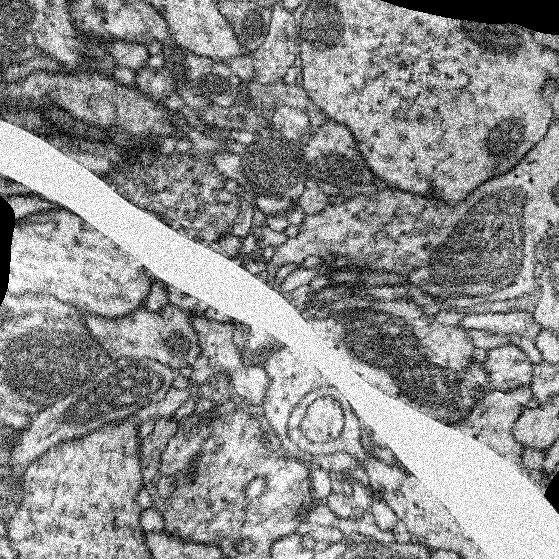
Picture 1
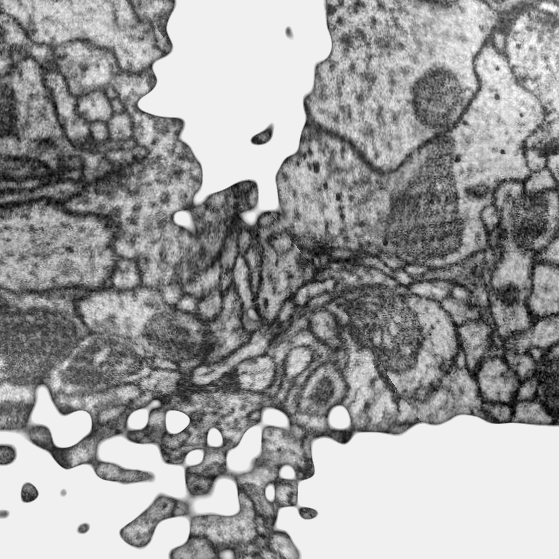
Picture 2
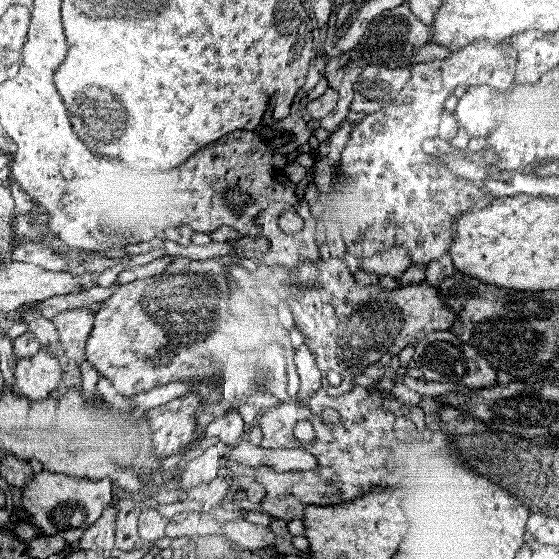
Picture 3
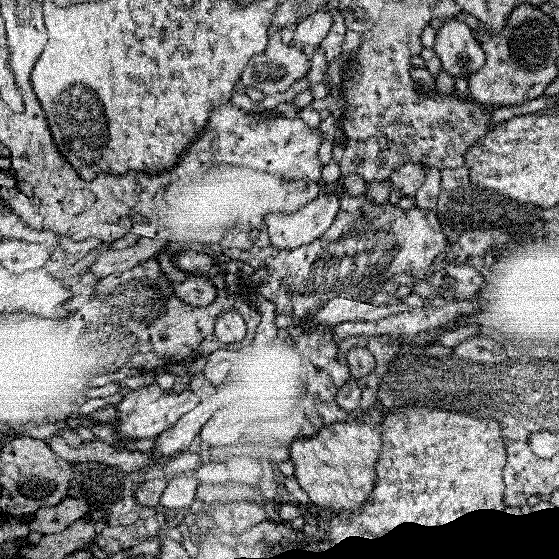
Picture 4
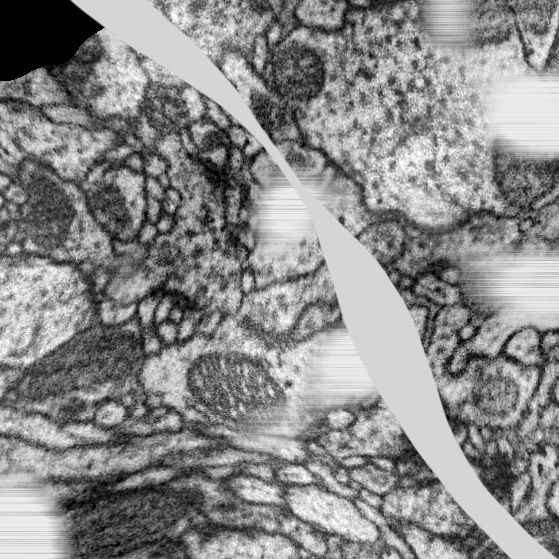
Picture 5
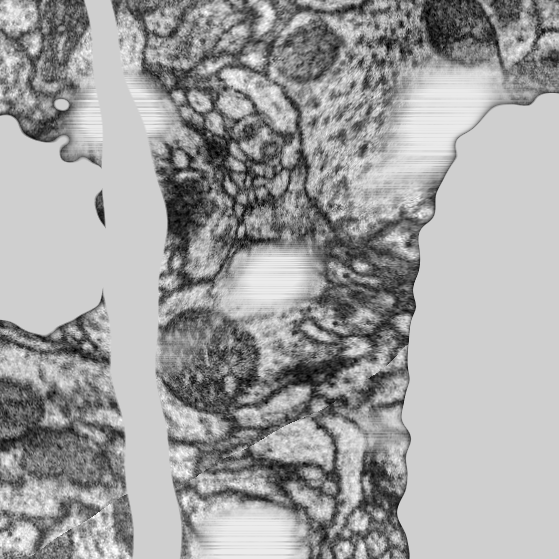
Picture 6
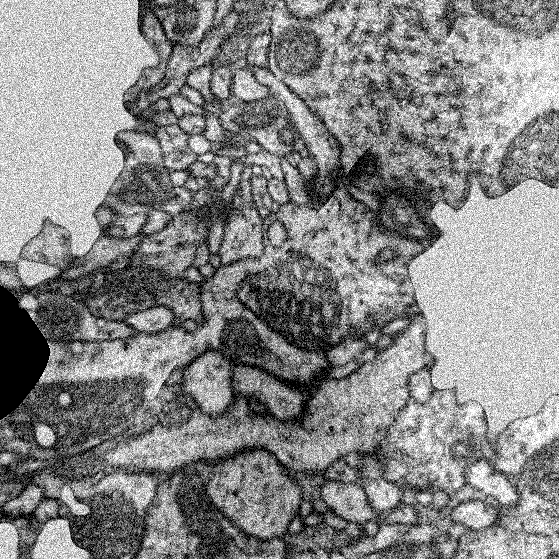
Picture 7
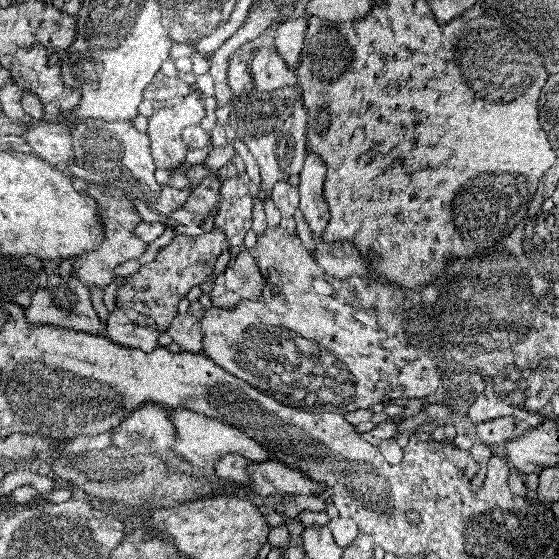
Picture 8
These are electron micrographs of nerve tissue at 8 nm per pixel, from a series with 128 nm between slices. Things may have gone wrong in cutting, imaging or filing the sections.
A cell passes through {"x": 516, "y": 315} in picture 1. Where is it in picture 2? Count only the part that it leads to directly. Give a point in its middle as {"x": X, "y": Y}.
{"x": 436, "y": 291}

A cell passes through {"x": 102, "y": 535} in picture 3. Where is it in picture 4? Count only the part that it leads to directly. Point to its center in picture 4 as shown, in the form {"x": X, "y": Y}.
{"x": 53, "y": 520}

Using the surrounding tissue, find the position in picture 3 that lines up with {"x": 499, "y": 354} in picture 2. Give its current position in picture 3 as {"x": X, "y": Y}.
{"x": 42, "y": 338}

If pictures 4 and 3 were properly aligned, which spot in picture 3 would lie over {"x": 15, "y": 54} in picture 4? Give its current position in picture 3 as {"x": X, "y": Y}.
{"x": 33, "y": 60}

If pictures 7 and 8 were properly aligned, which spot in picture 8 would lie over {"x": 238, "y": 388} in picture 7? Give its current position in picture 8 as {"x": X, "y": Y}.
{"x": 215, "y": 443}

